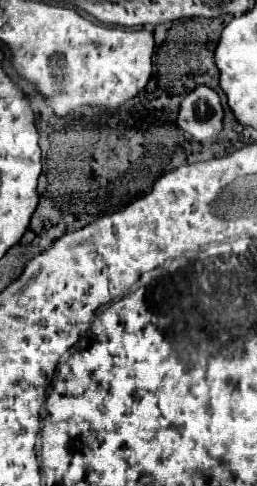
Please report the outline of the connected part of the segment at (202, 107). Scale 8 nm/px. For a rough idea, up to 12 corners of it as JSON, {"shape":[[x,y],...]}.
{"shape":[[200,85],[176,123],[196,141],[222,131],[220,95]]}

